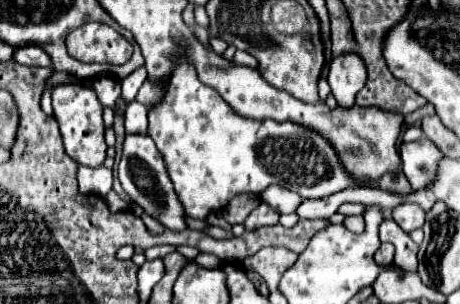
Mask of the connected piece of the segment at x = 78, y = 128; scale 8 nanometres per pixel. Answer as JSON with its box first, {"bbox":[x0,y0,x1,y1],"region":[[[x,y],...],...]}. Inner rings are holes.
{"bbox":[52,83,106,167],"region":[[[78,83],[60,85],[52,91],[52,103],[56,107],[54,117],[68,119],[68,127],[72,127],[72,133],[68,133],[68,139],[80,141],[80,147],[72,147],[72,159],[88,167],[100,167],[106,159],[106,143],[104,143],[104,125],[102,125],[102,105],[98,103],[96,93],[90,87],[84,87]]]}

